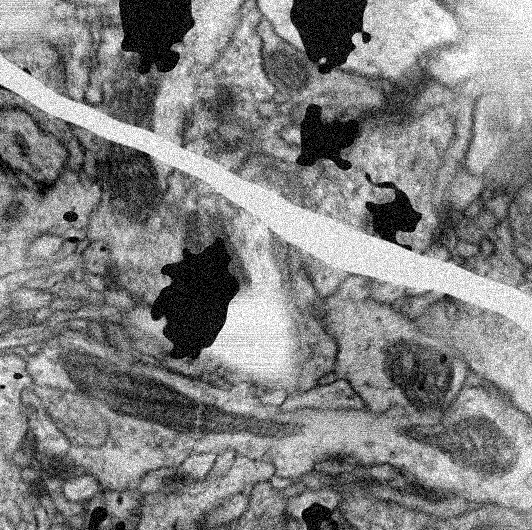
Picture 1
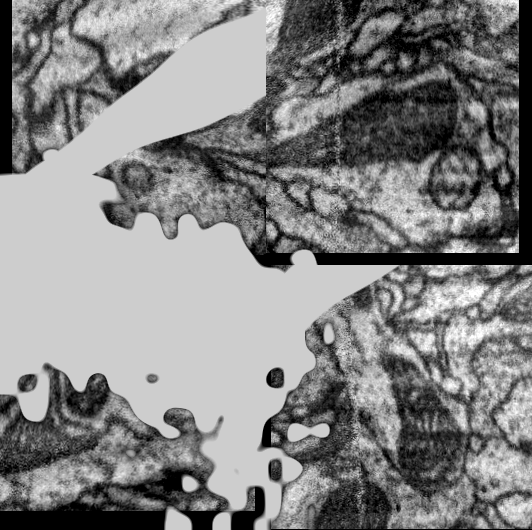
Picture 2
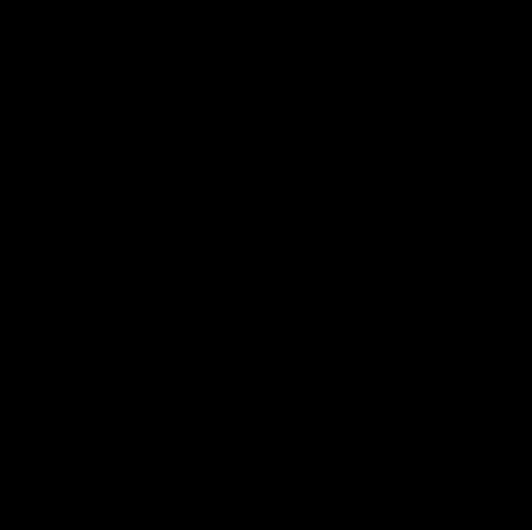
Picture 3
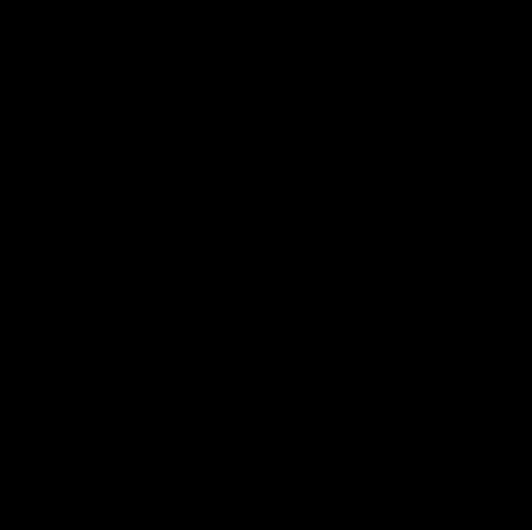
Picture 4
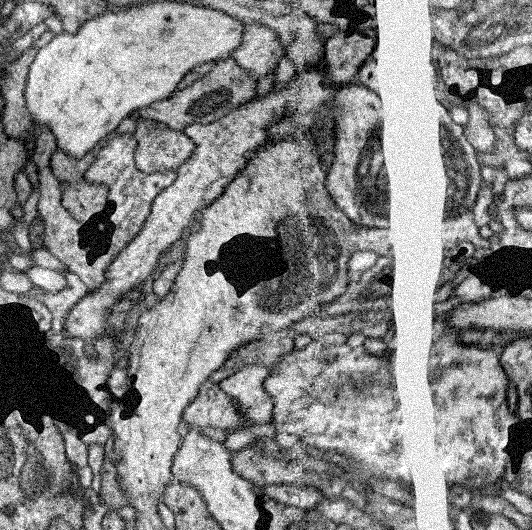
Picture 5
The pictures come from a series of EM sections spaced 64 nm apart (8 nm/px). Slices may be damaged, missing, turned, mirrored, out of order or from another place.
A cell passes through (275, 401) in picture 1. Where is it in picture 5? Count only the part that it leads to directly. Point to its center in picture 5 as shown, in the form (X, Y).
(245, 384)

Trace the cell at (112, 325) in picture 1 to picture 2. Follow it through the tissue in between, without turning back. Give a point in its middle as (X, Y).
(407, 60)

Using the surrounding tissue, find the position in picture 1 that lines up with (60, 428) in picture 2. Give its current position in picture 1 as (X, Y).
(445, 429)

